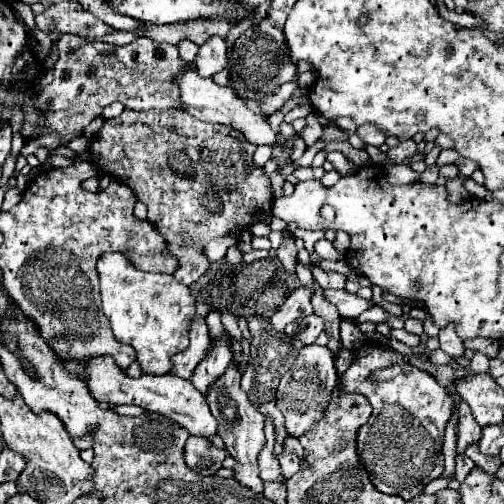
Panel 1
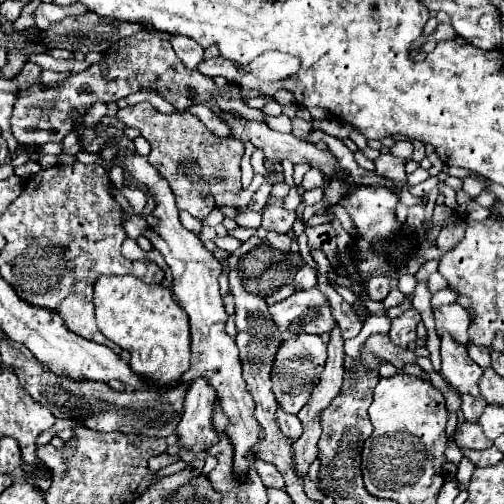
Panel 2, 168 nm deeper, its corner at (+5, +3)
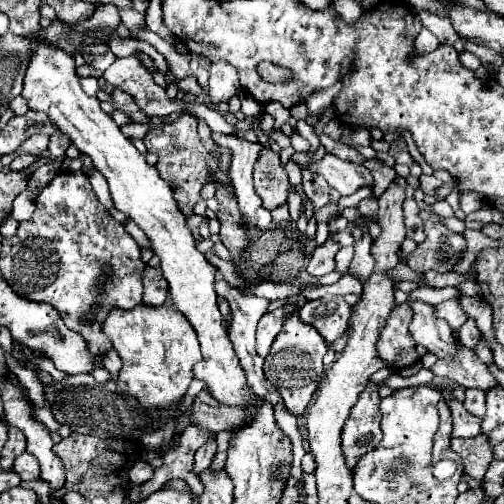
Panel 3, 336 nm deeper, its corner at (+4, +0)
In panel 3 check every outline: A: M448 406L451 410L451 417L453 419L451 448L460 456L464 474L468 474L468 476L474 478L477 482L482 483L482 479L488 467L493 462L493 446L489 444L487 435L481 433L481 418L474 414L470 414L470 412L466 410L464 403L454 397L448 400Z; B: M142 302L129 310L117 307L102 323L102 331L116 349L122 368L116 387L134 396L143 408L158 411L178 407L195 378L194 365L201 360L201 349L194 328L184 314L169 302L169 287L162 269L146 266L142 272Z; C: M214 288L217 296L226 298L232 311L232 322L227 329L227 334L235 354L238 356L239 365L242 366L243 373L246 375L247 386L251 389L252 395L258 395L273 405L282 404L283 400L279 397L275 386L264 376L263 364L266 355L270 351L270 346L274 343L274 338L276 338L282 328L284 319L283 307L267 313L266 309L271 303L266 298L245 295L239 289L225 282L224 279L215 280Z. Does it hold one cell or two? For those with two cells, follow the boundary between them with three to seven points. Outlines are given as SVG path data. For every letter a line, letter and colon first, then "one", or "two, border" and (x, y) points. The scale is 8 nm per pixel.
A: two, border (481, 433), (472, 437), (451, 437)
B: two, border (168, 302), (157, 306), (141, 303)
C: two, border (266, 313), (258, 320), (254, 333), (255, 351), (263, 359)

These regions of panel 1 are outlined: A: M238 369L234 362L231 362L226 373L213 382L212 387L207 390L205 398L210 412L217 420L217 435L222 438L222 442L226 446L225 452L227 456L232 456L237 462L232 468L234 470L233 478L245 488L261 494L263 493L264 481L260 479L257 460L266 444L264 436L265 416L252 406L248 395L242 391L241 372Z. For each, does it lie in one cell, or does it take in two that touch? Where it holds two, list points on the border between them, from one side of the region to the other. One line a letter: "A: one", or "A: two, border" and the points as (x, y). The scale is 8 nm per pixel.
A: one

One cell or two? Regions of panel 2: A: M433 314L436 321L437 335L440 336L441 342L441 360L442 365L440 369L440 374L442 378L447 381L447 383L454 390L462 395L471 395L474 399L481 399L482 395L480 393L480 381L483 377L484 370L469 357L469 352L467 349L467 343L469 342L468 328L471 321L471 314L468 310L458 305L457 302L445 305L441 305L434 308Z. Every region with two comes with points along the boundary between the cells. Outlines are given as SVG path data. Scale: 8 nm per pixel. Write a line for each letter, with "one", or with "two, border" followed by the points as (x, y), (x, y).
A: two, border (440, 336), (447, 333), (466, 346)

